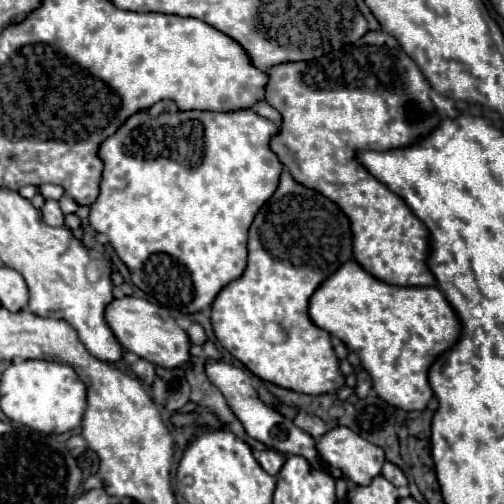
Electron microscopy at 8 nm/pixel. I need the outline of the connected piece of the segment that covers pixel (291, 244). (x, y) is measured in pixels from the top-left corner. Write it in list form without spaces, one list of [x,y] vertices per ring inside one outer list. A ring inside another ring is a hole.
[[[284,169],[274,195],[260,207],[248,233],[248,265],[242,277],[230,281],[212,301],[210,321],[218,343],[242,361],[256,377],[298,393],[320,395],[344,387],[330,335],[308,317],[308,299],[316,287],[340,265],[352,259],[352,233],[348,217],[324,195],[296,183]]]

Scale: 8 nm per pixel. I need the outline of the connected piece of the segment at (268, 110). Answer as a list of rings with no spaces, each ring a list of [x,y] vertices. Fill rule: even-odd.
[[[258,101],[254,107],[252,107],[258,115],[262,115],[262,117],[266,117],[266,119],[270,119],[270,121],[274,121],[274,123],[278,123],[278,111],[274,111],[268,103],[264,103],[264,101]]]

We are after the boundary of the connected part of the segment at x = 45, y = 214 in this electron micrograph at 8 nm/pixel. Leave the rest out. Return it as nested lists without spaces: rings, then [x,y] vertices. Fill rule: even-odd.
[[[46,201],[44,207],[40,209],[42,213],[42,219],[46,225],[52,225],[52,227],[62,227],[64,225],[64,215],[58,207],[58,201]]]

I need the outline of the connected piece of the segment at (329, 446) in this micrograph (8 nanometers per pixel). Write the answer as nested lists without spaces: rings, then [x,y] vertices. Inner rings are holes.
[[[336,427],[330,429],[326,435],[318,439],[318,451],[326,463],[340,469],[354,485],[368,485],[374,477],[382,473],[382,465],[386,463],[386,455],[378,445],[372,445],[370,441],[362,439],[358,433],[350,431],[348,427]]]

